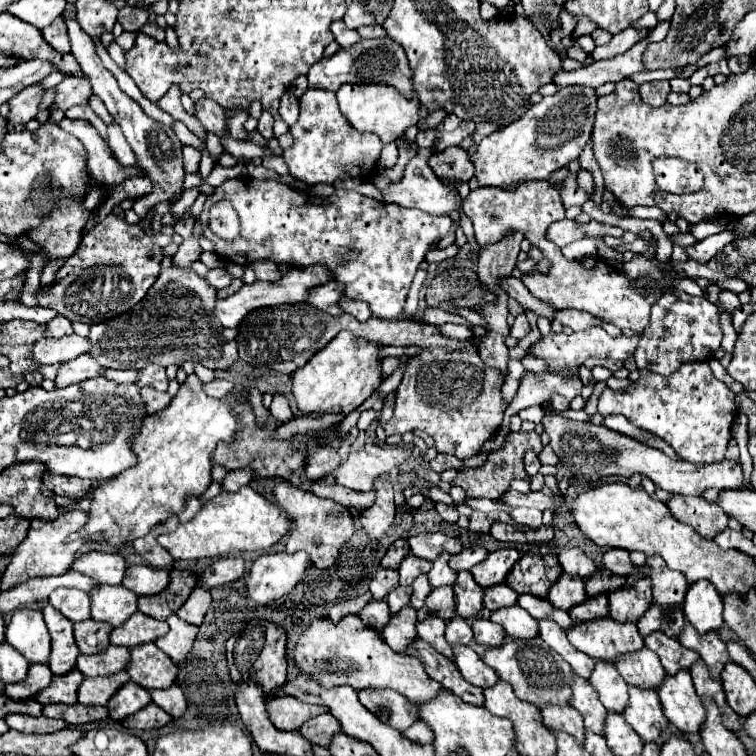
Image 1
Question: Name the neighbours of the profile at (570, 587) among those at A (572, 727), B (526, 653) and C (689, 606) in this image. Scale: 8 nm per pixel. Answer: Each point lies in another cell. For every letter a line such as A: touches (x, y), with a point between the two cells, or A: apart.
A: apart
B: apart
C: apart

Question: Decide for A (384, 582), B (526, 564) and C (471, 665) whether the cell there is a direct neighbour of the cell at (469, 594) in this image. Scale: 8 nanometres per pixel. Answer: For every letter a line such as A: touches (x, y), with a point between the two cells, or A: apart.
A: apart
B: apart
C: apart

